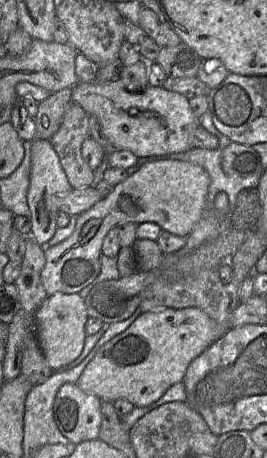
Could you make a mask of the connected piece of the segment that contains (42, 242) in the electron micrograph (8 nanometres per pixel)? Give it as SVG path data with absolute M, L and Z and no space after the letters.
M36 139L31 142L31 175L27 194L32 224L31 237L39 246L47 246L58 229L57 197L70 192L73 187L67 179L66 173L60 163L60 159L49 140Z

